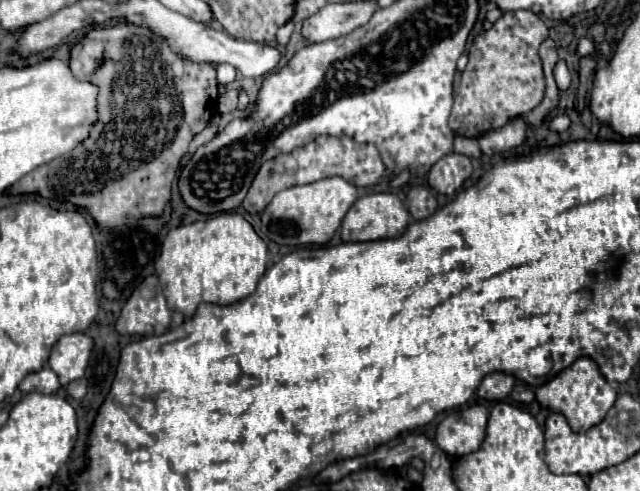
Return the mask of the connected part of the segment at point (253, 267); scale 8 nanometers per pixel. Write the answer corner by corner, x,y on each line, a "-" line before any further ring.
218,213
206,221
172,229
156,261
156,275
170,309
192,317
200,303
230,305
252,295
266,271
267,257
266,243
240,213

